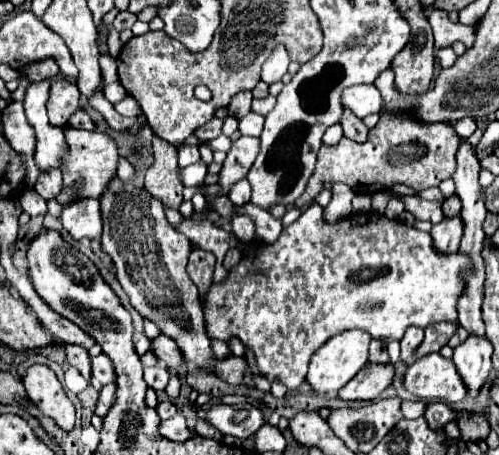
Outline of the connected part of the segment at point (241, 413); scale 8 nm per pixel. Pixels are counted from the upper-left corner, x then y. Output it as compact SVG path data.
M210 405L206 411L206 423L214 425L224 435L234 435L238 439L246 439L254 435L262 425L264 417L254 405Z

